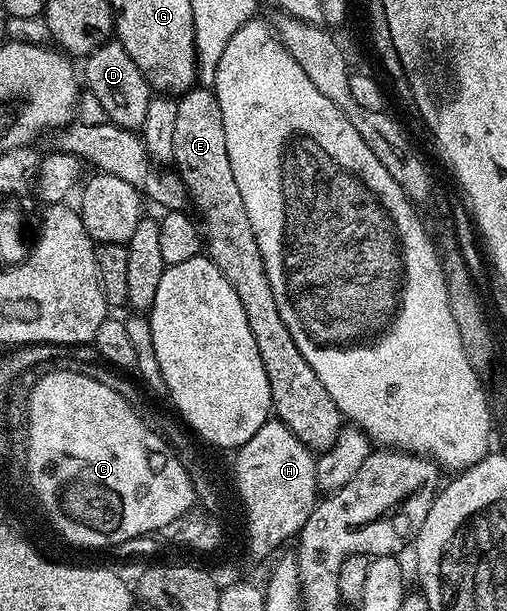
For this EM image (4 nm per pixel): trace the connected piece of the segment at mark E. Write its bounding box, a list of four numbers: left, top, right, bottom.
[173,88,344,452]

